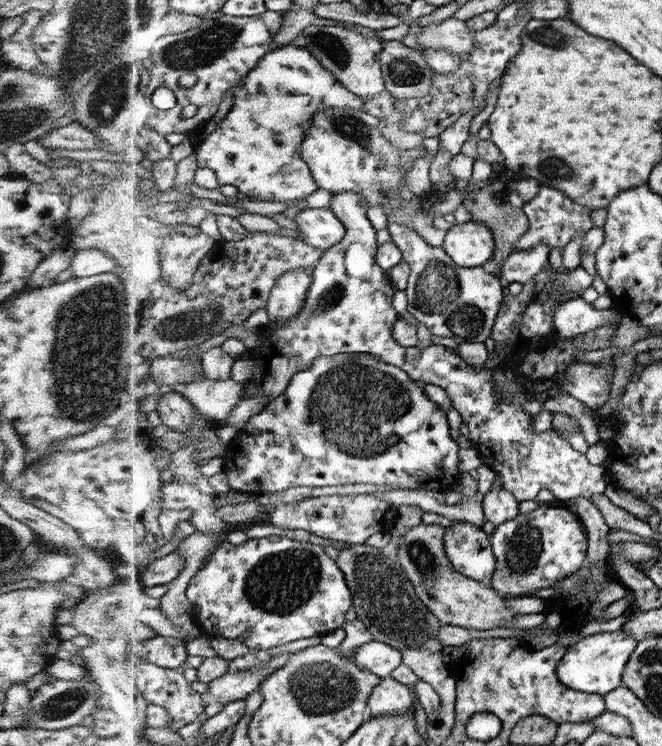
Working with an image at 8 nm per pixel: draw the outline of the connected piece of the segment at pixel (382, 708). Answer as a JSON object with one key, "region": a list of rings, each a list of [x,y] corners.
{"region":[[[391,676],[382,678],[370,700],[370,716],[407,714],[414,708],[414,696],[408,686],[396,682]]]}

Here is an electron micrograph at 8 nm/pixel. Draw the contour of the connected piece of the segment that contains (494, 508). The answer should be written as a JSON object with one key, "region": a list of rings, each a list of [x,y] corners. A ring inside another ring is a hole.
{"region":[[[496,477],[492,488],[483,497],[483,513],[486,519],[498,526],[520,513],[518,503],[510,491],[502,488],[500,478]]]}

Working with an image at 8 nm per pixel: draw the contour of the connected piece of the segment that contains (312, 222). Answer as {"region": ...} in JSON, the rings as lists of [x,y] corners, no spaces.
{"region":[[[332,208],[304,209],[296,217],[304,241],[326,252],[345,239],[347,225]]]}

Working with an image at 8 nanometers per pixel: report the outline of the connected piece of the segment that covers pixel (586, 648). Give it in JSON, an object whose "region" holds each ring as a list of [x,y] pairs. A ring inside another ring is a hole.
{"region":[[[623,629],[589,635],[571,645],[563,660],[559,662],[558,677],[560,682],[572,690],[588,694],[611,693],[612,690],[623,686],[624,669],[638,644],[636,638]]]}

